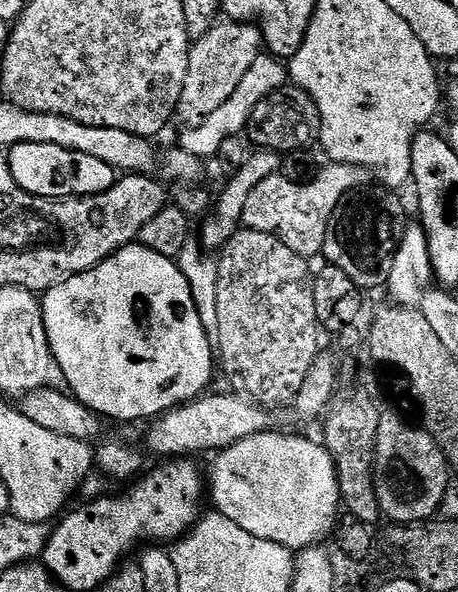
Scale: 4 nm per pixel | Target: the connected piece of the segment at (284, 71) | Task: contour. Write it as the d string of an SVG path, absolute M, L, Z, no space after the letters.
M275 57L256 59L254 65L250 65L250 69L246 72L246 77L242 77L238 89L234 89L234 93L230 93L228 100L222 105L218 105L218 109L214 109L214 113L210 113L210 117L206 117L206 121L189 126L185 130L188 132L178 139L179 146L184 148L187 155L194 155L201 161L207 161L211 155L219 156L220 146L225 137L229 133L240 133L247 128L248 118L254 113L254 105L258 105L258 101L279 91L289 82L289 79L288 68L281 60Z

